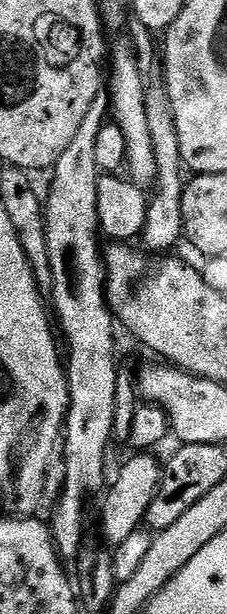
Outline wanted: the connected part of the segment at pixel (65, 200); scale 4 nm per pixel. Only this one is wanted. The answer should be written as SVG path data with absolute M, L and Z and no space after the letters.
M101 93L94 97L94 105L90 105L90 110L86 113L86 117L82 117L82 125L78 125L78 133L74 133L74 141L70 141L70 145L66 147L66 153L62 153L62 157L58 157L58 161L56 162L56 166L51 168L50 176L52 175L52 184L48 187L48 195L46 191L46 202L44 203L44 220L47 221L46 225L46 249L50 249L50 269L52 270L52 290L50 298L52 298L53 303L56 305L56 311L54 307L54 313L60 317L60 323L58 319L58 327L62 334L62 339L68 342L68 351L66 347L66 374L68 377L68 417L64 425L64 429L62 432L62 455L64 451L64 488L60 491L60 504L56 507L56 512L53 513L52 519L50 518L50 526L52 528L52 536L54 537L54 541L56 542L56 551L60 555L61 560L69 561L68 559L75 560L77 556L79 556L82 548L85 546L86 540L84 540L84 514L88 511L88 498L91 495L99 496L101 492L105 490L106 487L106 479L104 483L104 458L108 455L108 442L113 442L114 439L114 405L116 402L114 401L114 393L116 392L116 376L118 374L118 368L116 368L116 331L117 328L114 326L114 316L112 313L112 308L108 306L108 297L106 294L106 272L104 269L104 260L102 258L102 246L100 247L100 239L101 239L101 229L100 229L100 222L98 221L98 181L102 178L102 172L100 166L98 165L98 161L94 161L94 145L98 141L98 133L104 128L104 124L109 122L110 119L110 100L107 94Z

